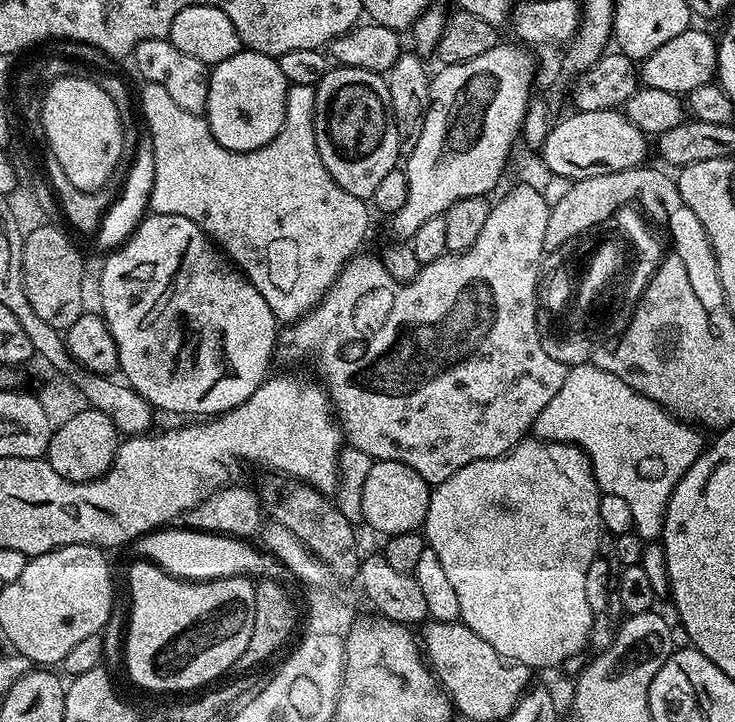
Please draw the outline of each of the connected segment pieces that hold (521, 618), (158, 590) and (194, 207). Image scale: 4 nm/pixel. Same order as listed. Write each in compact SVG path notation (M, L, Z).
M525 438L504 456L470 462L470 466L462 466L458 474L435 485L431 493L422 532L426 537L427 547L432 548L434 554L438 554L448 581L454 585L462 623L470 630L474 630L474 634L478 634L482 642L490 642L490 646L494 646L494 650L498 650L498 654L505 660L513 664L525 664L529 670L552 668L586 648L594 619L592 604L588 601L588 571L596 560L596 551L600 548L600 536L602 537L598 514L598 502L602 493L596 485L592 464L588 461L587 454L574 444L553 444L546 440Z
M137 559L137 560L136 560L136 561L135 561L135 563L136 563L136 564L132 564L132 565L130 565L130 566L129 566L129 568L128 568L128 592L129 592L129 594L130 594L130 595L132 595L132 613L130 613L130 614L129 614L129 616L128 616L128 637L126 637L126 638L125 638L125 640L124 640L124 660L125 660L125 662L126 662L126 663L128 663L128 676L129 676L129 678L130 678L130 679L132 679L132 680L133 680L133 682L134 682L134 683L136 683L136 684L137 684L137 686L138 686L138 687L140 687L140 688L145 688L145 690L146 690L146 691L148 691L148 692L188 692L188 691L190 691L190 690L191 690L191 688L200 688L200 687L201 687L201 688L200 688L200 689L203 689L203 688L204 688L204 687L205 687L205 686L208 686L208 685L204 685L204 686L203 686L203 684L208 684L208 683L210 683L210 682L211 682L211 680L216 680L216 679L218 679L218 678L219 678L219 676L220 676L220 675L222 675L222 674L223 674L223 672L224 672L224 671L226 671L226 670L227 670L227 668L229 668L229 670L232 670L232 669L235 669L235 667L236 667L236 663L237 663L237 662L238 662L238 658L239 658L239 657L240 657L240 656L241 656L241 655L242 655L242 654L243 654L243 653L244 653L244 651L245 651L245 650L246 650L246 645L247 645L247 644L249 644L249 643L250 643L250 634L254 634L254 584L253 584L253 581L252 581L252 580L251 580L251 579L249 579L249 577L246 577L246 576L223 576L223 578L221 578L221 579L220 579L220 580L201 580L201 581L199 581L199 582L197 582L197 581L194 581L194 580L182 580L182 579L180 579L180 577L179 577L179 576L171 576L171 575L170 575L170 574L169 574L169 573L168 573L168 572L165 572L165 571L164 571L164 569L163 569L163 568L159 568L159 567L158 567L158 566L157 566L157 564L151 564L151 563L150 563L150 562L149 562L149 561L148 561L148 560L141 560L141 559Z
M145 83L143 87L140 96L138 92L138 108L141 113L144 111L142 120L149 134L153 136L154 144L154 184L150 203L151 211L155 214L174 214L182 218L190 218L190 222L194 222L206 232L209 240L217 245L225 257L244 273L244 276L258 290L258 294L262 294L262 298L266 298L266 302L277 321L295 322L302 319L323 298L326 290L336 281L338 274L344 269L345 264L361 251L360 243L363 242L364 235L368 232L369 205L365 201L359 200L354 194L342 190L342 186L338 186L338 182L334 182L334 178L330 178L326 166L322 166L322 158L318 154L318 142L314 134L315 88L289 84L286 94L285 121L282 122L277 136L272 141L266 142L260 149L249 152L231 152L230 149L224 149L215 140L214 134L208 128L207 119L203 115L187 112L182 110L182 106L176 105L174 98L170 98L170 90L166 90L166 86Z

